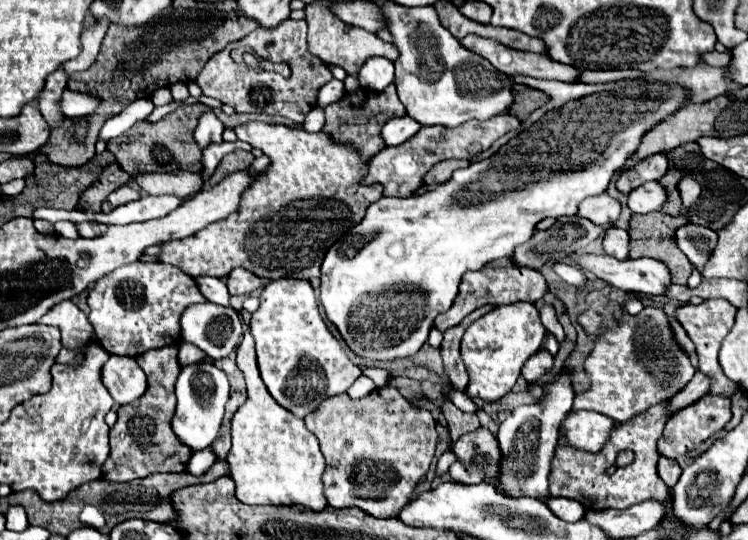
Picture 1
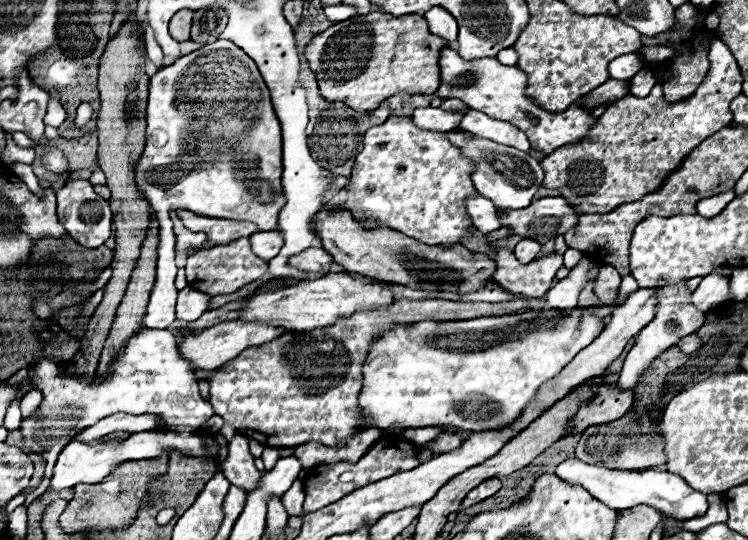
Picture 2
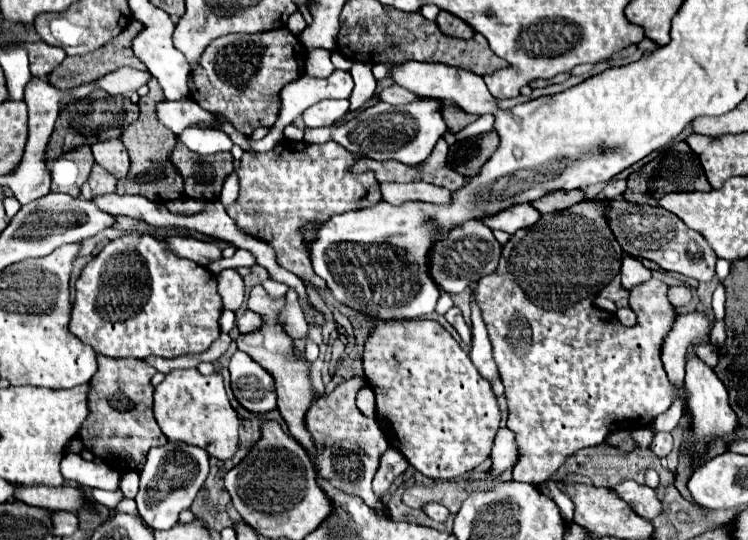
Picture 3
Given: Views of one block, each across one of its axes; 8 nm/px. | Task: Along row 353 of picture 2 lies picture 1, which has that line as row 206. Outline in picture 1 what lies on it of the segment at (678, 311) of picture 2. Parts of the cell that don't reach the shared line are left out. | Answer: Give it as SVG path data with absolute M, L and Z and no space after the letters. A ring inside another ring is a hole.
M644 182L644 186L638 186L630 192L628 206L636 214L648 214L660 210L666 200L668 190L664 190L664 186L660 186L658 182Z

